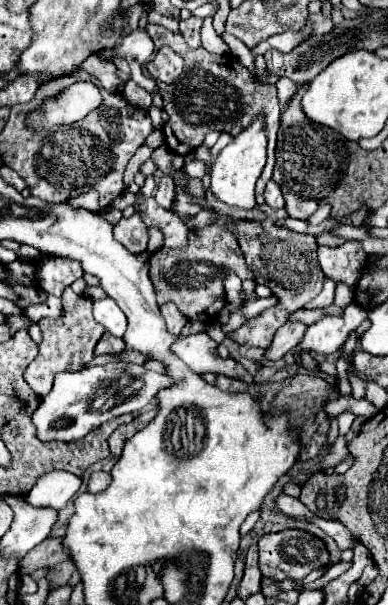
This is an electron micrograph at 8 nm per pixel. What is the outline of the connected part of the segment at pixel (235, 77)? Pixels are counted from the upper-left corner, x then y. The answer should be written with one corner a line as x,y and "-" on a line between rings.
147,24
146,31
153,40
163,40
169,44
174,52
185,60
185,72
179,76
177,84
171,84
167,90
163,90
163,110
169,112
169,130
163,130
167,146
177,154
189,154
197,146
203,144
203,138
211,130
231,132
239,134
243,128
247,128
255,114
265,114
267,128
267,162
265,168
256,183
255,198
258,205
265,203
264,190
266,184
272,178
275,167
277,132
279,130
279,116
281,116
281,104
277,98
277,88
273,84
259,84
255,78
251,78
249,70
237,60
225,55
209,54
205,48
191,49
185,44
180,32
171,32
158,24

